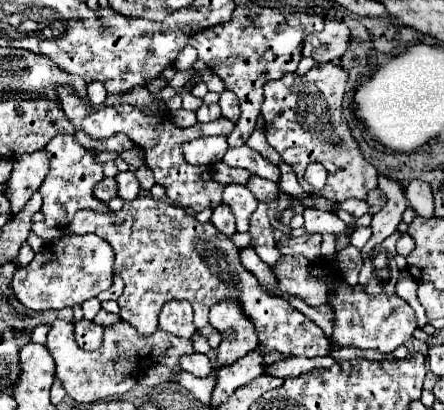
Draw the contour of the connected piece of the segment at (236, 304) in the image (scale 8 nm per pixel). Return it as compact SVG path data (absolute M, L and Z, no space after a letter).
M223 298L221 302L217 302L209 312L209 324L221 334L213 374L217 374L221 366L233 364L259 346L255 324L249 316L245 316L239 298Z

